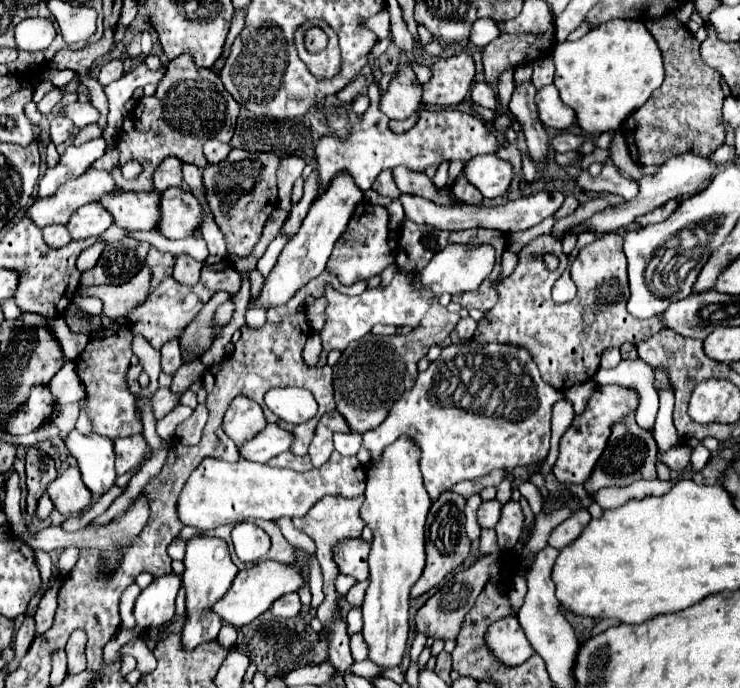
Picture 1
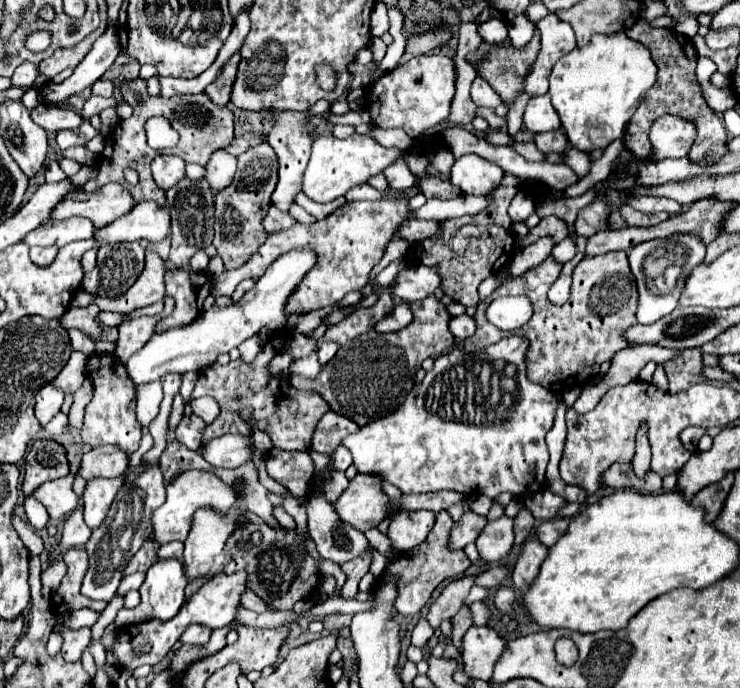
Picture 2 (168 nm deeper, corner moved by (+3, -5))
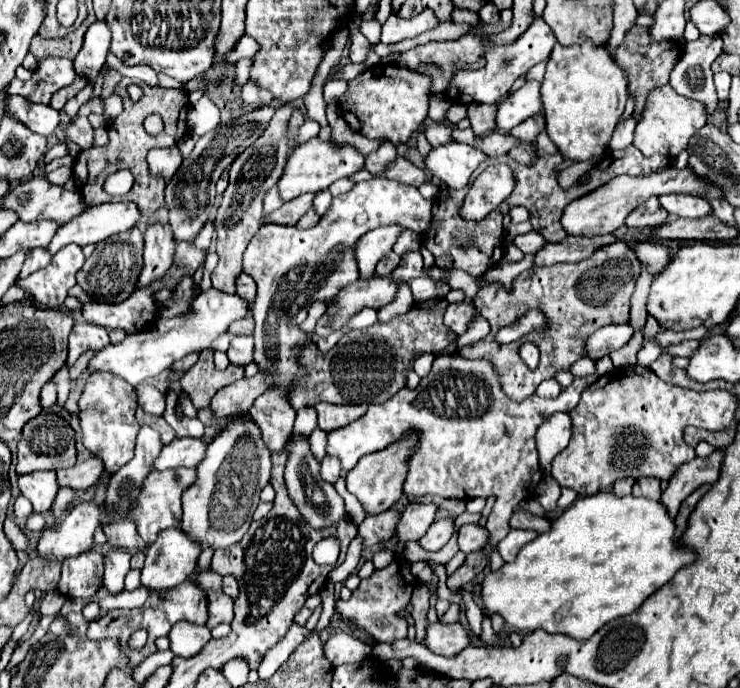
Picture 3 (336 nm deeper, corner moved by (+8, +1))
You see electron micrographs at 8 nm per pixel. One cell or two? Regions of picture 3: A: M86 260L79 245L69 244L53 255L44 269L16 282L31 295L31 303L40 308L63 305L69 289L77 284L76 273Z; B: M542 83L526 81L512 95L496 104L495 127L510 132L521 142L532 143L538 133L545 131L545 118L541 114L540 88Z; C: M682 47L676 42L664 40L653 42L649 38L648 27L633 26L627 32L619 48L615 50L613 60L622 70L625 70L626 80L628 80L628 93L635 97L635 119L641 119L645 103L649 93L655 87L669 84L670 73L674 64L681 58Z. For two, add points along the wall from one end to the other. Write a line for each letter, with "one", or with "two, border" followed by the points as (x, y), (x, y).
A: one
B: two, border (540, 113), (536, 112), (528, 116), (509, 131)
C: one

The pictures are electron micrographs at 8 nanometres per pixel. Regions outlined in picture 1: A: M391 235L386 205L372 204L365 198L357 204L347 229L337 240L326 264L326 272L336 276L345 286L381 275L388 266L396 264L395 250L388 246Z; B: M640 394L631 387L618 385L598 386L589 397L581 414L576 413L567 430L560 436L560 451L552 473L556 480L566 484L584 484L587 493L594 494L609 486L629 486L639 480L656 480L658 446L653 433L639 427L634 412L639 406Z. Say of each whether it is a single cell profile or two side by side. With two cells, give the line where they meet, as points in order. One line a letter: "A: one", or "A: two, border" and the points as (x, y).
A: one
B: two, border (633, 413), (631, 412), (611, 428), (606, 446), (584, 483)

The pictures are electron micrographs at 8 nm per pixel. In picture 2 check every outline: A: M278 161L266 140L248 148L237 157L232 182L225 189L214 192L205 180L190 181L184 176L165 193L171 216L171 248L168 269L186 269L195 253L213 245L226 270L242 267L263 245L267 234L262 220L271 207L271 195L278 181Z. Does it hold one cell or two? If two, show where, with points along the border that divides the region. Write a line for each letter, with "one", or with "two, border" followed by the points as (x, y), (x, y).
A: two, border (215, 192), (213, 197), (213, 236), (210, 240), (211, 243)

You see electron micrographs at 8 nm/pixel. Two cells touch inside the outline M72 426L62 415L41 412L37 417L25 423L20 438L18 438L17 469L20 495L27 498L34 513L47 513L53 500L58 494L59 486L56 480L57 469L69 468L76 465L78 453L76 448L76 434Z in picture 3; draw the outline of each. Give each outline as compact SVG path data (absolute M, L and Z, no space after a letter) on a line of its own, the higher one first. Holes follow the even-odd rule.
M41 412L37 417L25 423L20 438L18 438L18 459L15 469L18 475L39 470L55 470L76 465L78 453L76 434L72 426L62 415Z
M55 470L33 471L18 477L20 495L31 502L33 512L47 513L59 491Z

